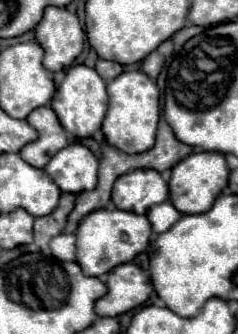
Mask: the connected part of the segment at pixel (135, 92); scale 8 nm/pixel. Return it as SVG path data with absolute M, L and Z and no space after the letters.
M125 71L107 85L109 111L103 121L103 133L109 145L123 153L143 153L155 145L155 131L159 121L159 89L153 79L141 71Z

